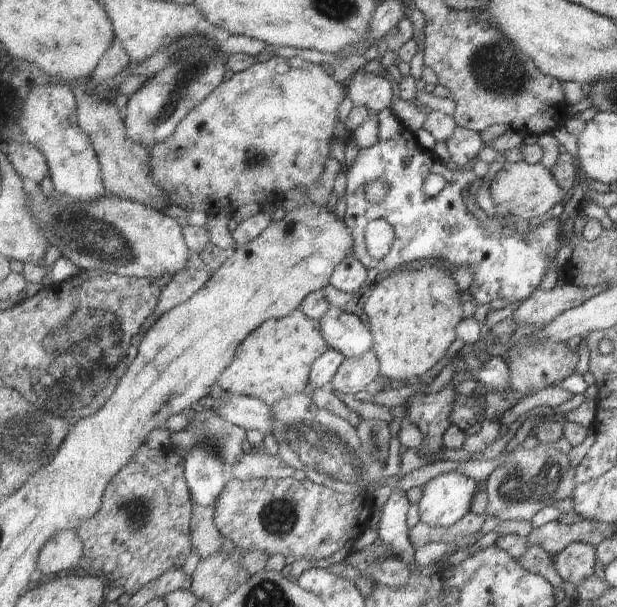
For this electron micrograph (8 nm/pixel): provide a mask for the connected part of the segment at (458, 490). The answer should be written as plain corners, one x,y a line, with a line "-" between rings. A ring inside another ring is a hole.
459,471
433,477
422,486
418,502
421,521
432,527
450,527
470,512
478,481

